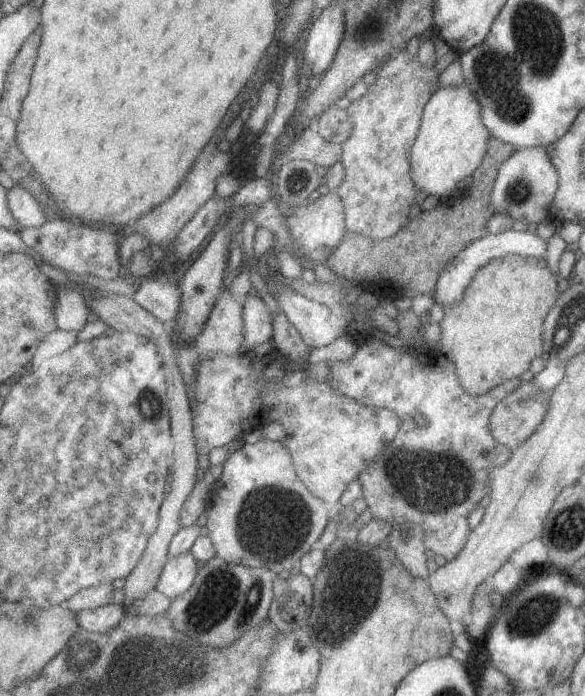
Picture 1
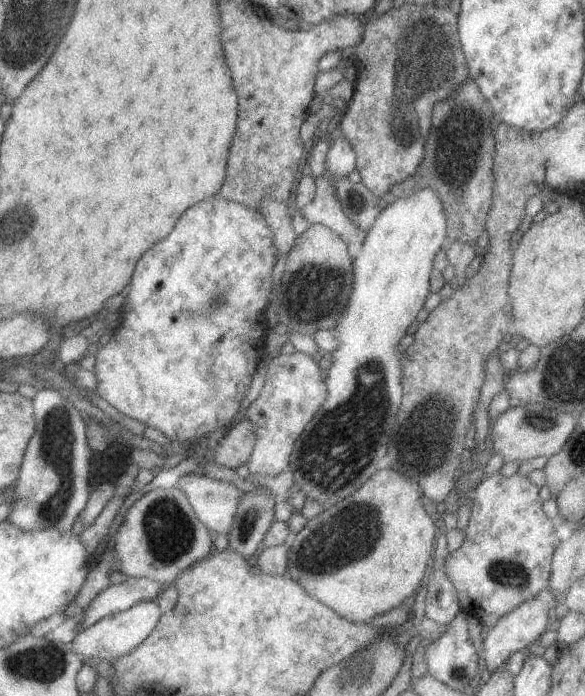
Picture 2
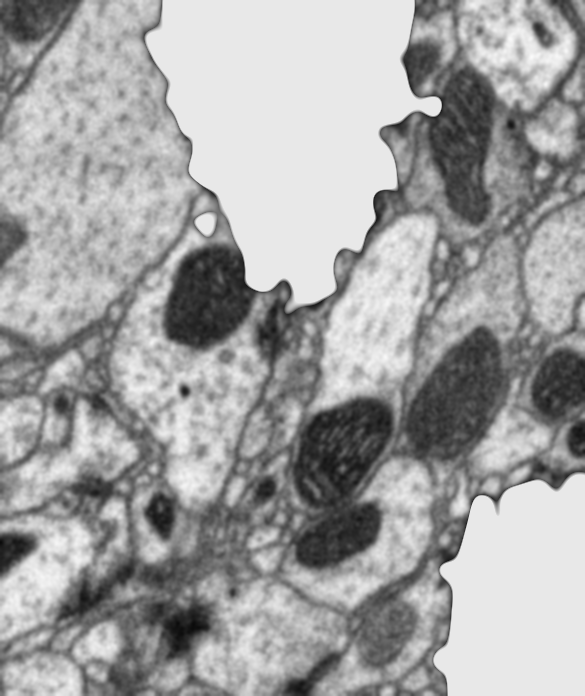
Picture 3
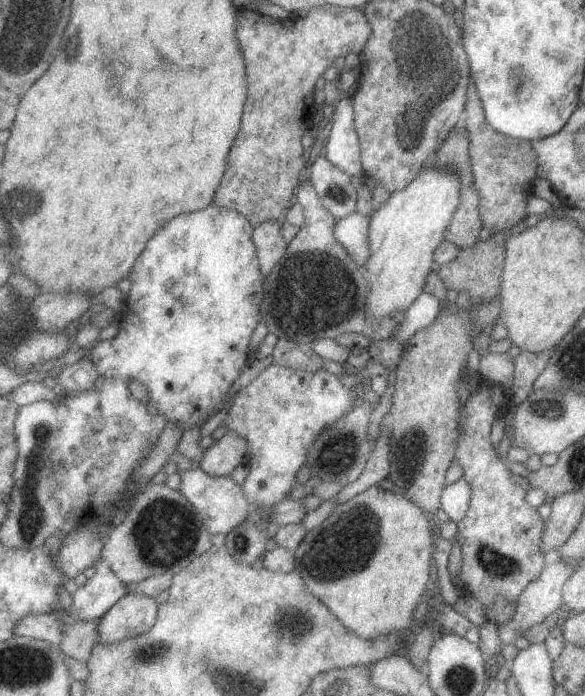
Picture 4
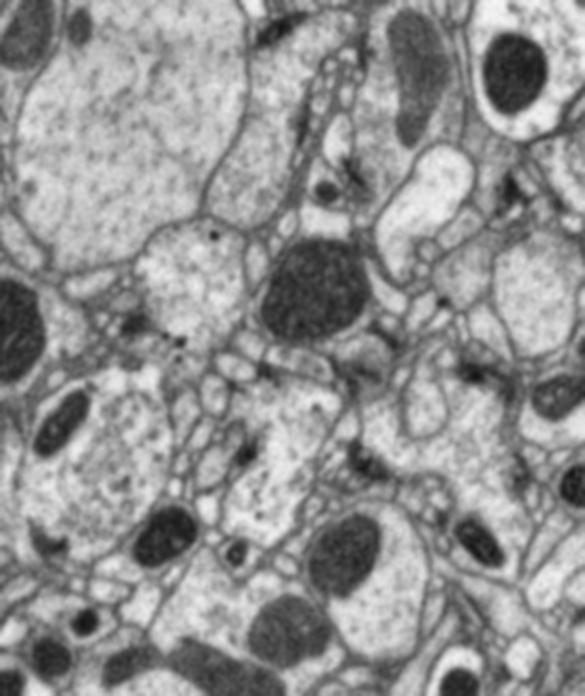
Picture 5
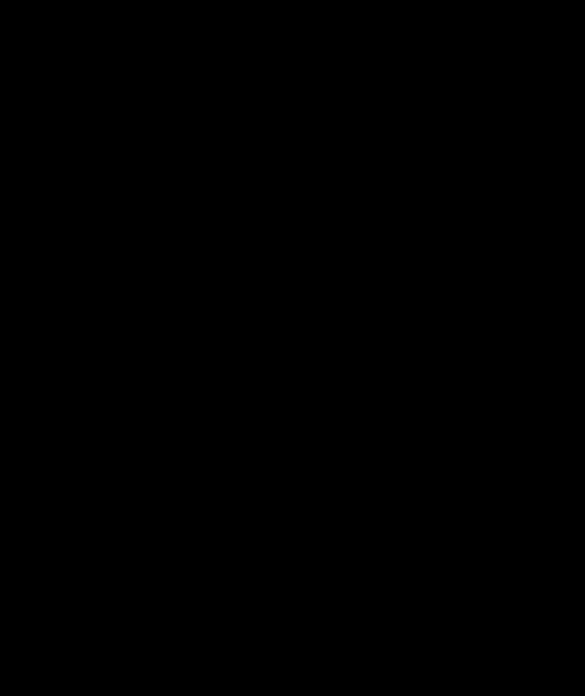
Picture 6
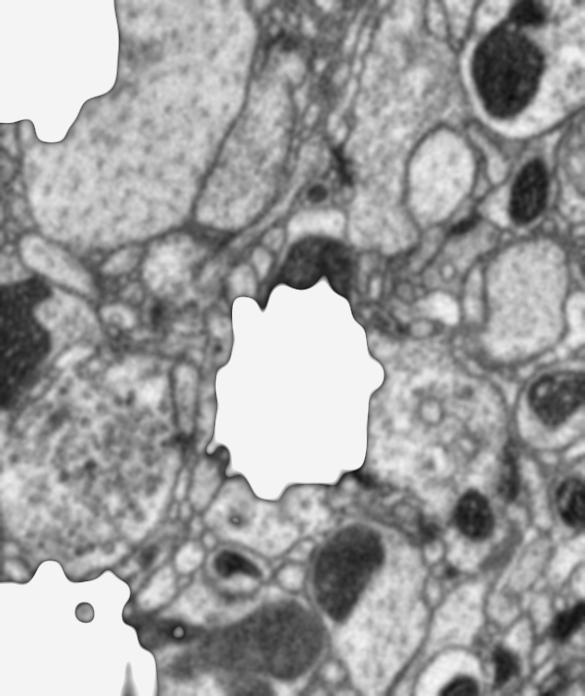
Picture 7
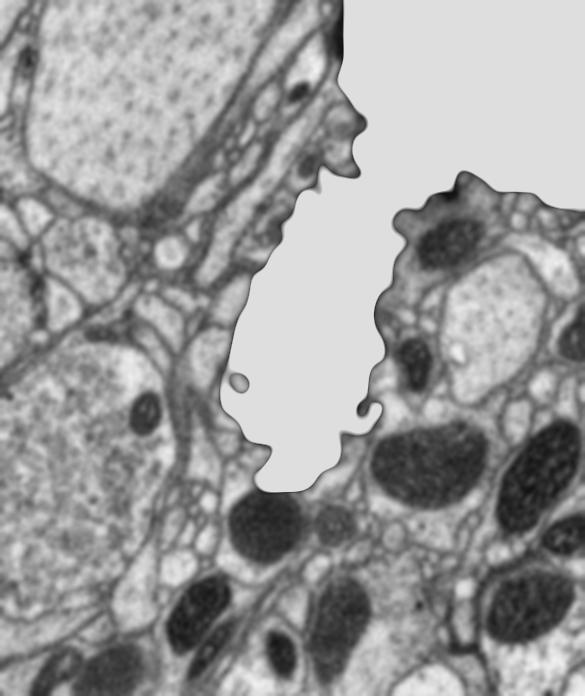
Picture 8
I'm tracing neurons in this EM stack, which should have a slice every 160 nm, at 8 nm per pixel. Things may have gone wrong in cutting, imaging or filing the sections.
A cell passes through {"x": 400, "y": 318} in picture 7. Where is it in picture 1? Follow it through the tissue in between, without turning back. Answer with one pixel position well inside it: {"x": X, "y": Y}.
{"x": 454, "y": 281}

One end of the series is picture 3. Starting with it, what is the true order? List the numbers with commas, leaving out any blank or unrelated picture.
3, 2, 4, 5, 7, 1, 8

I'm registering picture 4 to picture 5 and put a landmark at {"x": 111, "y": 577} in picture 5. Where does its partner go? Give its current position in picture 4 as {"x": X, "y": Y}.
{"x": 111, "y": 577}

